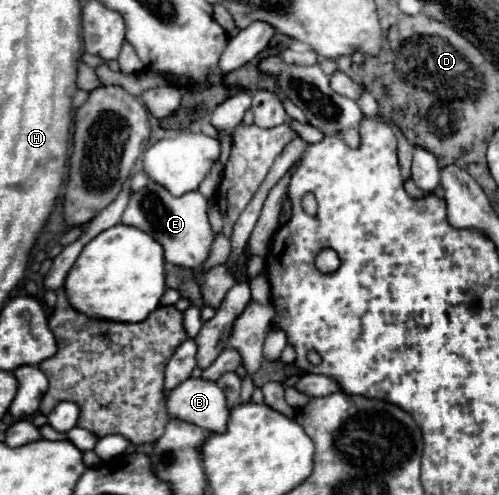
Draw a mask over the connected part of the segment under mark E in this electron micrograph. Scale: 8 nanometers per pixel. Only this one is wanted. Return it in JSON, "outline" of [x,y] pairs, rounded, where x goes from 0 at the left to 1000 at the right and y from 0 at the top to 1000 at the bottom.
{"outline":[[[295,370],[287,382],[263,394],[242,451],[267,455],[303,479],[315,479],[331,503],[331,527],[371,543],[395,543],[419,519],[419,503],[431,483],[431,471],[415,446],[415,402],[399,386],[347,398],[331,378],[315,370]]]}

